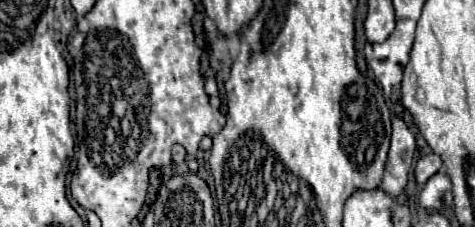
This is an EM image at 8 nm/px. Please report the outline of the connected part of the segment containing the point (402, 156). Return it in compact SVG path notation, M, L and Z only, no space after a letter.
M395 117L389 159L387 159L385 175L383 175L383 183L381 183L381 189L387 195L393 195L393 199L397 199L407 185L413 155L415 155L415 137L407 129L403 119Z

